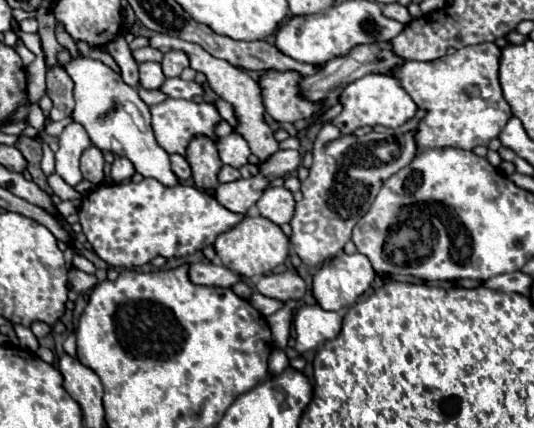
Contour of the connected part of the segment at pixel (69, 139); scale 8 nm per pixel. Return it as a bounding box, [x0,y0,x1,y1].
[56,122,90,186]

